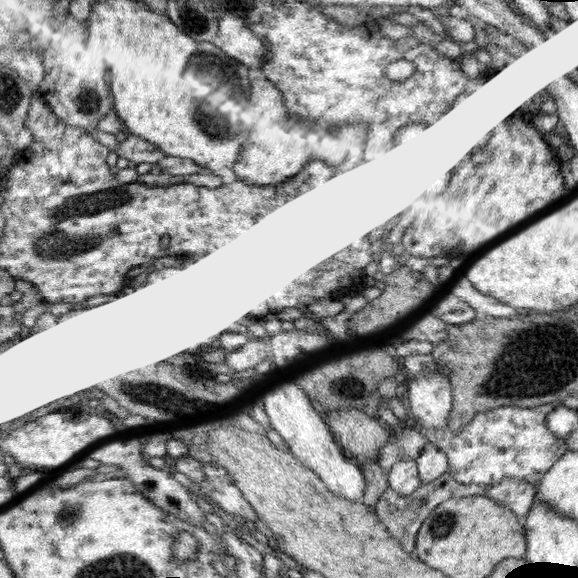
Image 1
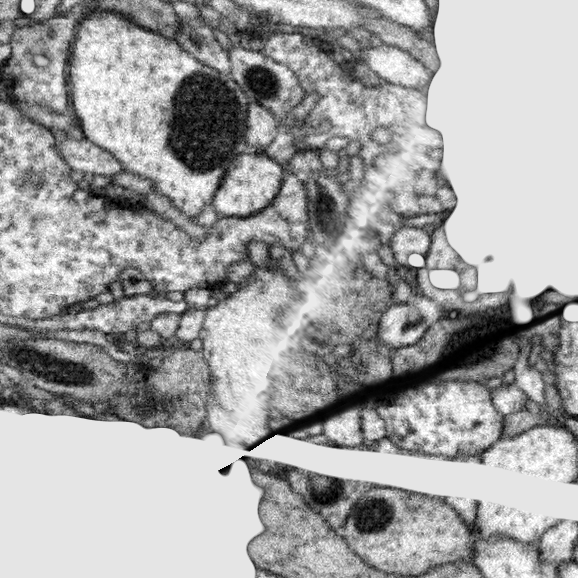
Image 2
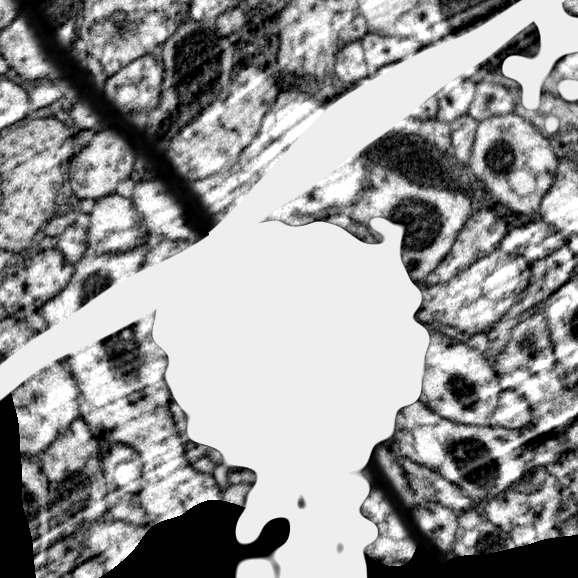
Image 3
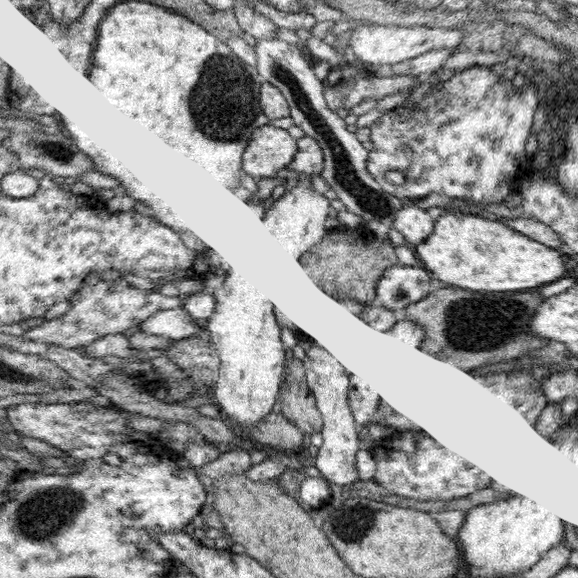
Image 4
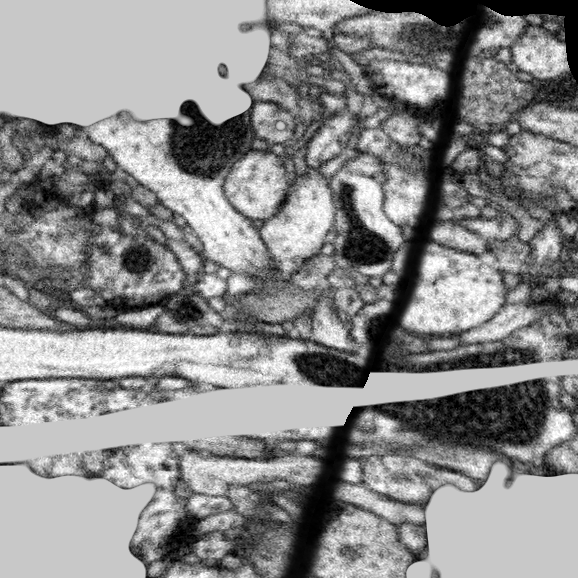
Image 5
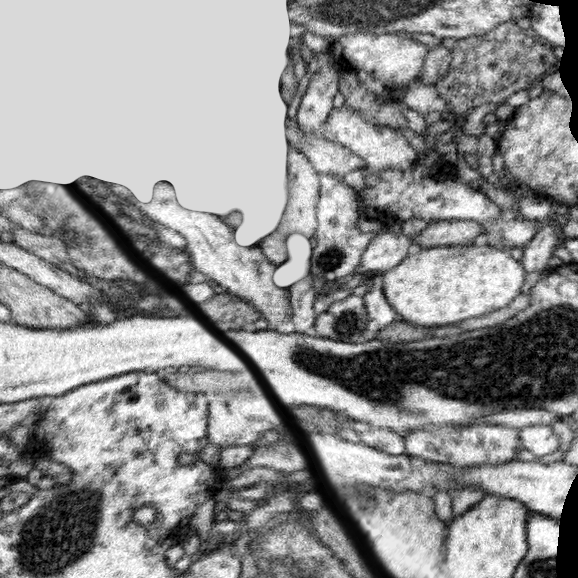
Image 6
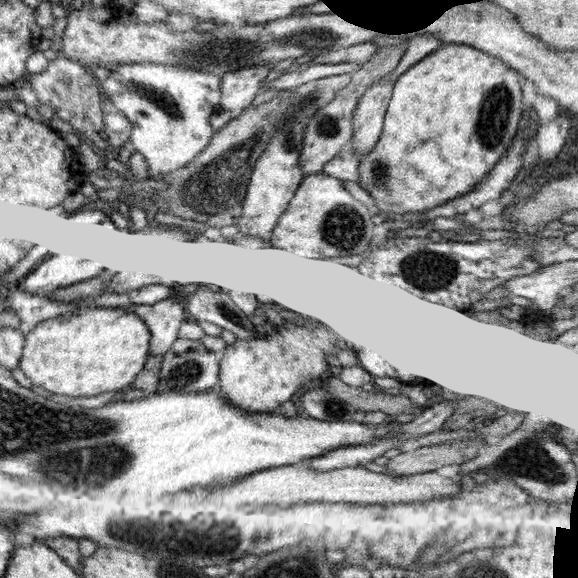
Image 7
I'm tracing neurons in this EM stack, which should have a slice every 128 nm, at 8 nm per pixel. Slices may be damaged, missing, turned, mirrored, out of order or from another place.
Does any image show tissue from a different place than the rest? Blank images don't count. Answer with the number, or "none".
3

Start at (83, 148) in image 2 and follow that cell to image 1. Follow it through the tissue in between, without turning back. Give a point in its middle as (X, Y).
(138, 150)

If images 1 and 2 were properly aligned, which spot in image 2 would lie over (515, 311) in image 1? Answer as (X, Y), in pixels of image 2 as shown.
(464, 314)

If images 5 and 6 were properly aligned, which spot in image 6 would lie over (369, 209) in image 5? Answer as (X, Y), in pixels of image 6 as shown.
(342, 210)

